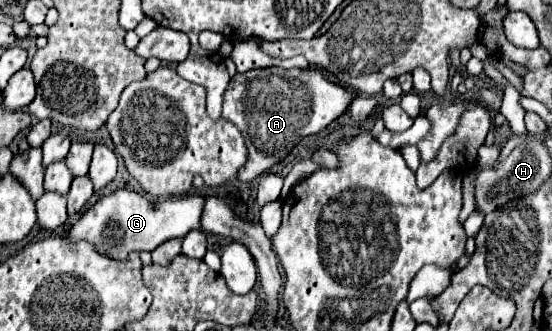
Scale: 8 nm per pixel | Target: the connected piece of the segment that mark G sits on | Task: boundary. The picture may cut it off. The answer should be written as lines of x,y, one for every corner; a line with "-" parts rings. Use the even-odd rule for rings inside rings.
118,189
112,195
102,197
84,213
82,219
70,229
68,239
88,241
96,247
98,253
110,255
116,261
126,261
128,255
134,251
154,251
168,239
184,237
188,231
200,229
202,207
202,195
184,195
154,203
136,191

